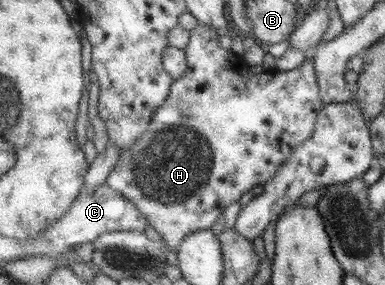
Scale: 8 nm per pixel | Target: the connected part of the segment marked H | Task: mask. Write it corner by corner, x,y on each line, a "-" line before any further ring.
200,24
197,28
190,31
189,45
187,45
184,51
188,66
185,74
173,81
165,102
153,113
149,130
146,130
146,133
135,144
128,146
121,152
115,168
112,169
106,180
106,184
113,191
131,201
138,208
138,211
144,214
151,228
155,228
161,234
161,238
164,240
163,244
169,246
169,250
174,250
176,253
186,236
189,236
189,234
196,230
210,229
215,225
216,220
221,219
224,208
226,209
233,202
239,201
243,194
252,191
255,186
267,184
268,180
271,180
278,173
279,167
286,158
291,156
298,146
301,146
306,140
311,138
314,126
316,125
317,115
324,107
321,100
317,73
311,59
306,59
293,70
278,71
273,69
266,70
261,74
253,74
250,71
251,67
245,62
244,58
234,54
232,50
222,48
219,40
220,35
213,27
206,27

